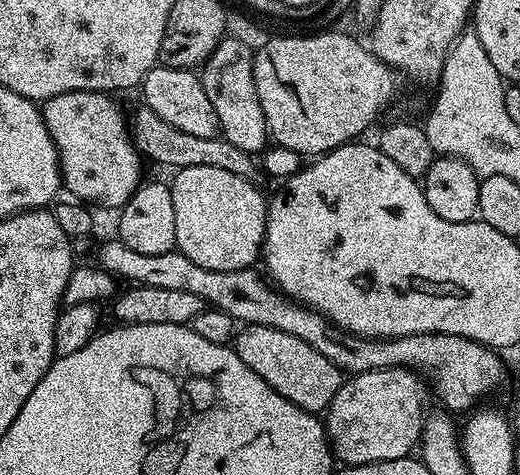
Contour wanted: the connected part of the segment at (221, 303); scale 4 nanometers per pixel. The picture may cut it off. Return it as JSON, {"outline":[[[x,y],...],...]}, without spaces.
{"outline":[[[111,237],[99,249],[96,263],[109,275],[119,280],[127,279],[127,284],[156,289],[180,289],[184,293],[193,293],[202,299],[203,304],[209,305],[213,310],[228,313],[243,324],[268,325],[272,329],[292,333],[292,337],[308,341],[316,353],[324,353],[324,357],[328,357],[328,361],[332,361],[332,365],[339,367],[343,373],[408,367],[425,377],[428,383],[430,378],[429,386],[432,391],[434,386],[439,401],[447,407],[443,408],[450,413],[469,412],[477,408],[481,404],[478,402],[502,379],[502,359],[498,356],[501,354],[474,339],[440,333],[409,335],[399,339],[364,339],[360,335],[353,335],[351,331],[343,331],[320,312],[283,297],[261,274],[257,275],[257,270],[248,267],[235,271],[204,269],[204,265],[196,265],[196,261],[184,257],[177,249],[149,255],[124,245],[124,241],[117,237]]]}

